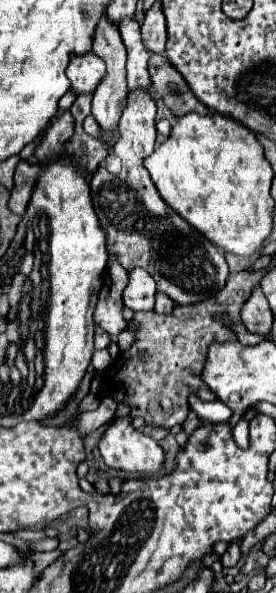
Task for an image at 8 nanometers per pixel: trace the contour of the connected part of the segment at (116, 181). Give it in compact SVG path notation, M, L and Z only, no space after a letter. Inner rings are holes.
M146 89L130 91L128 105L120 117L120 141L110 149L90 179L92 201L108 237L108 255L114 255L126 271L134 267L146 269L154 277L158 291L166 293L174 303L194 303L222 289L228 277L228 265L222 251L178 217L154 187L142 165L144 157L154 153L154 141L156 103ZM138 223L142 223L142 233L138 233Z

